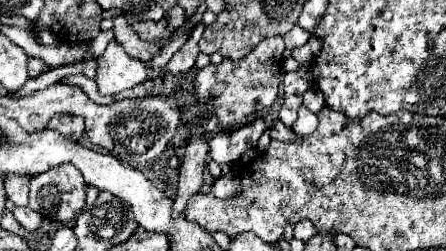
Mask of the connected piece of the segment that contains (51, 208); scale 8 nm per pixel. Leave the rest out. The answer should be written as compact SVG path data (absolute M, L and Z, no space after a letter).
M63 163L31 179L29 207L47 219L71 221L85 205L85 191L83 175L73 165Z

